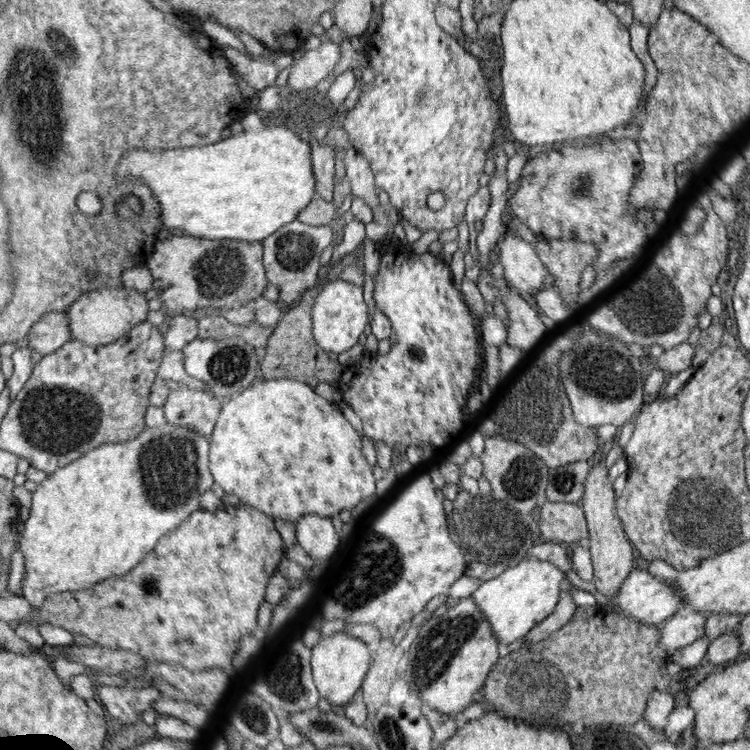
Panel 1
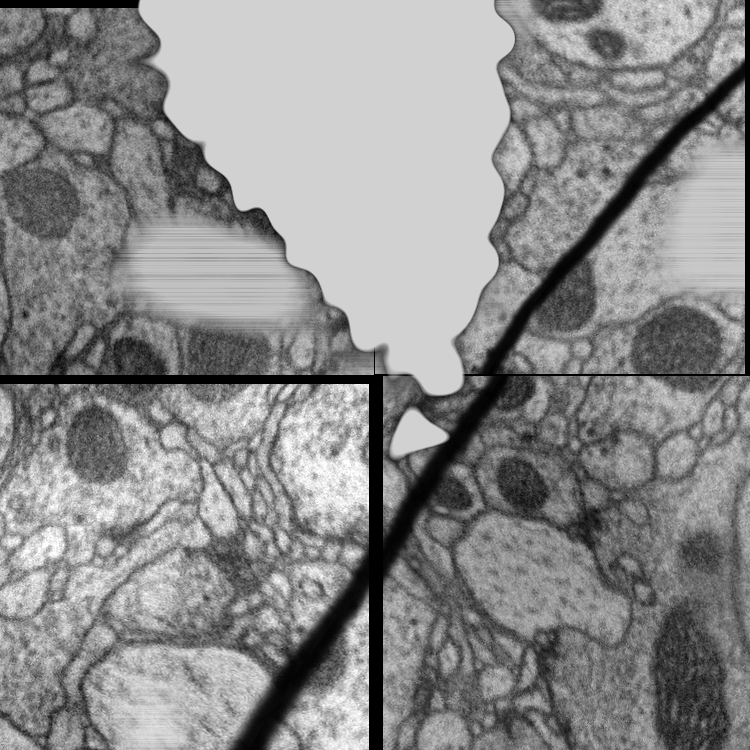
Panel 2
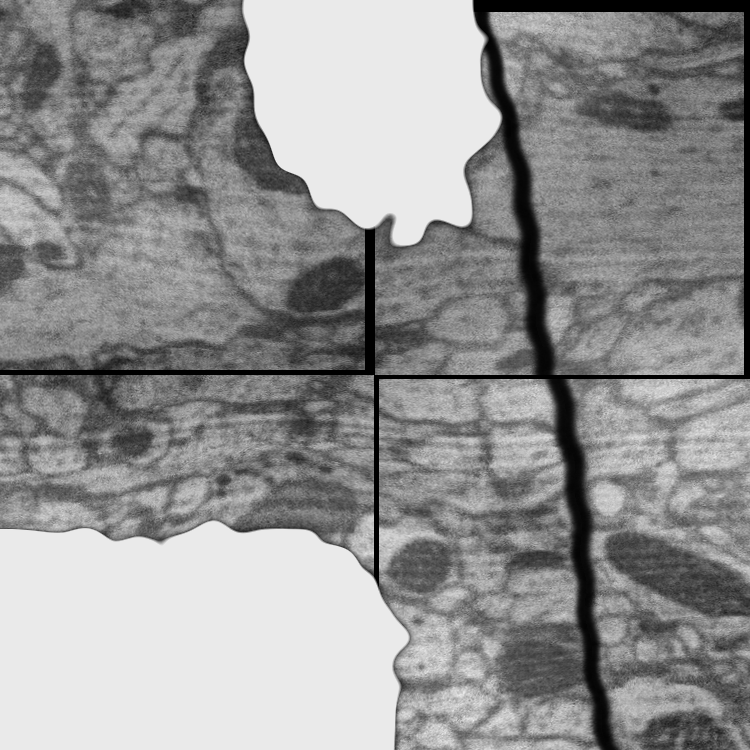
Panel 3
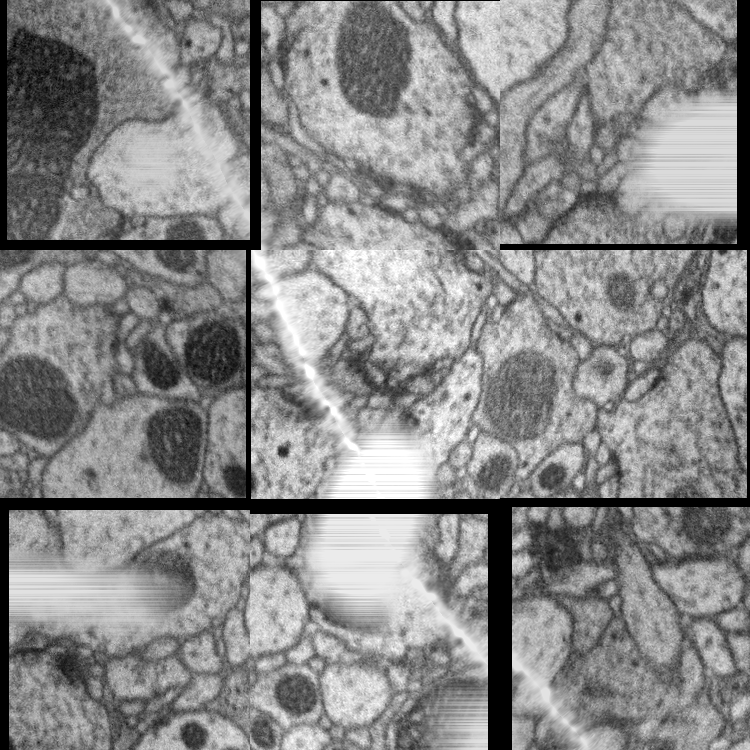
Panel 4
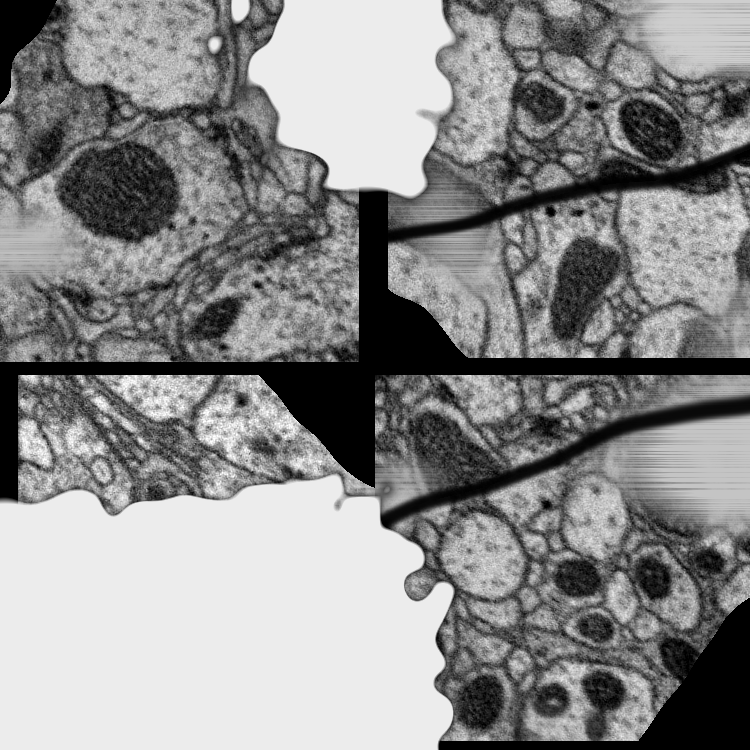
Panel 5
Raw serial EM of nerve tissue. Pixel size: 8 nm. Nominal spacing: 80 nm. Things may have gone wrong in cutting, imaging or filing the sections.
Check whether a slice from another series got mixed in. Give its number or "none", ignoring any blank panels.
3

